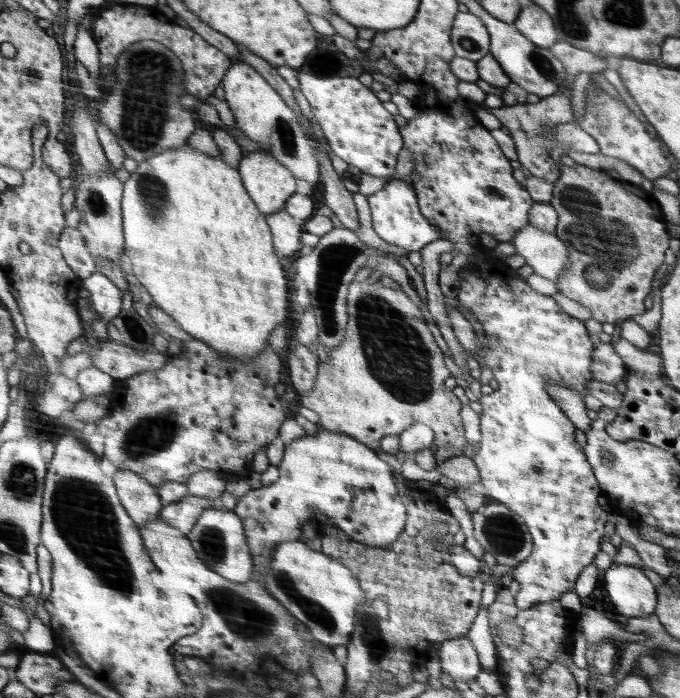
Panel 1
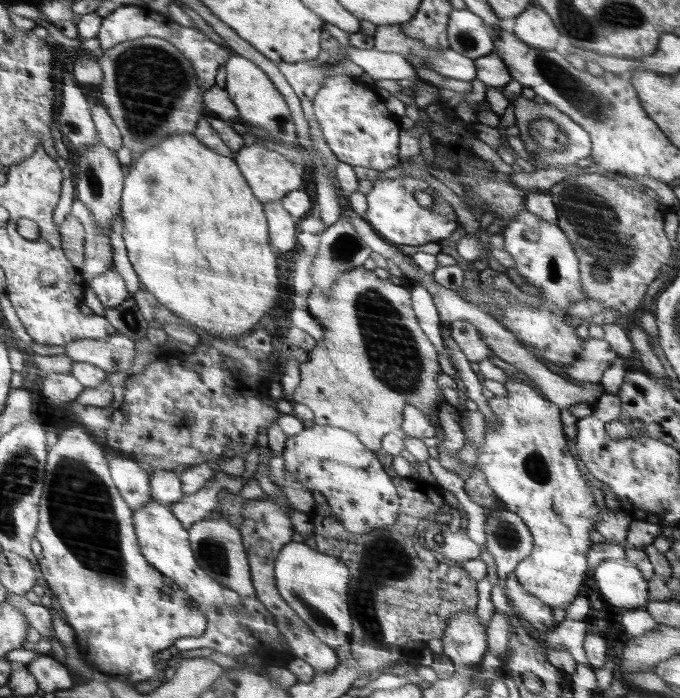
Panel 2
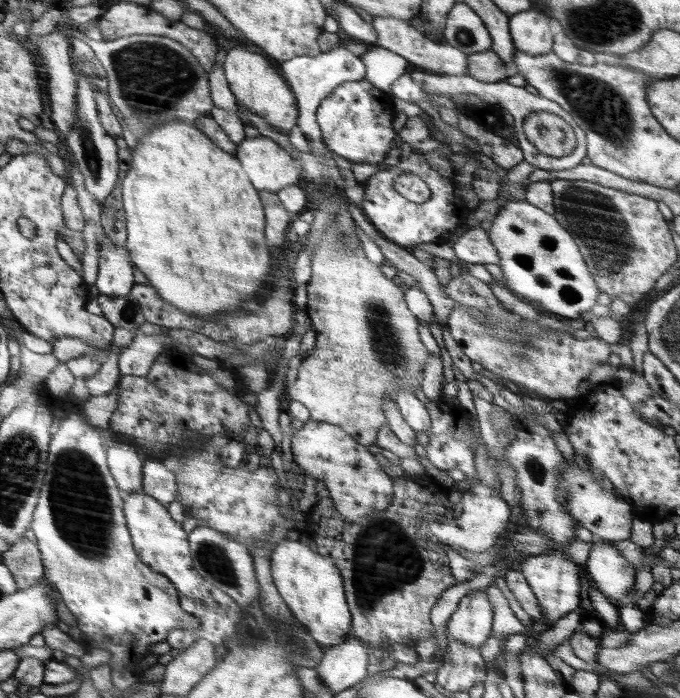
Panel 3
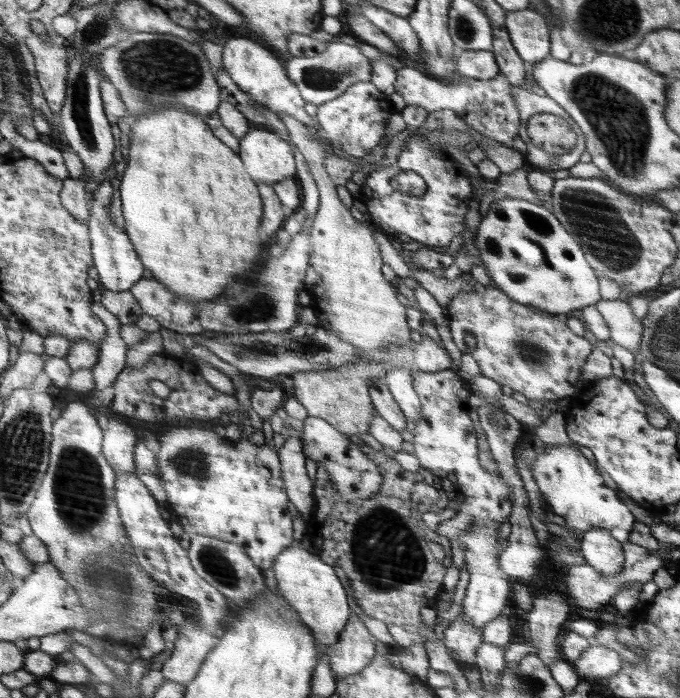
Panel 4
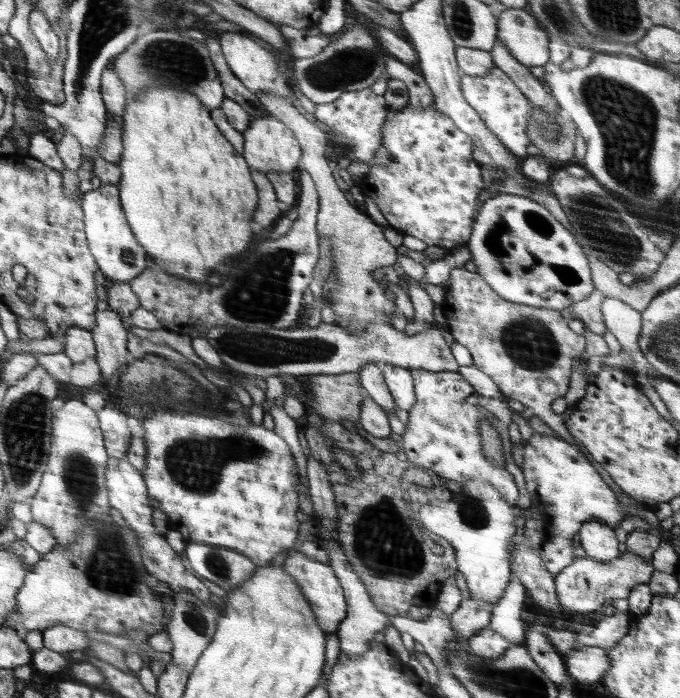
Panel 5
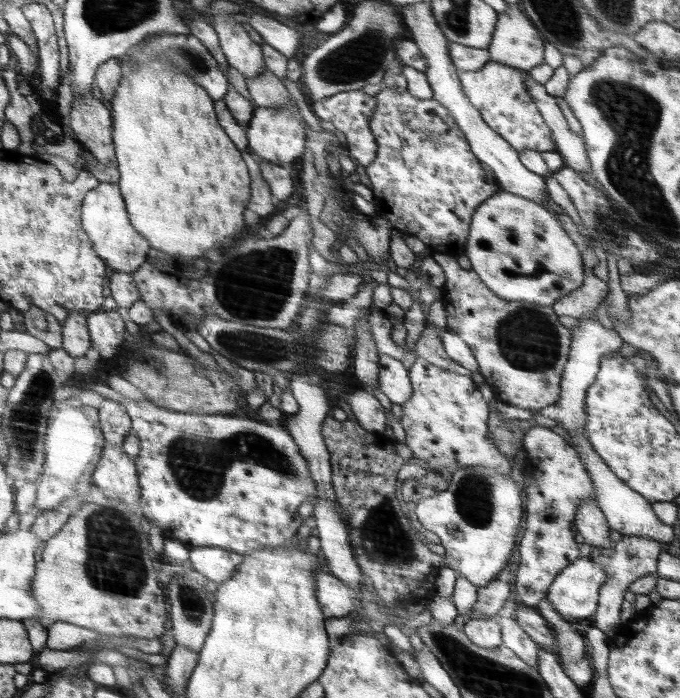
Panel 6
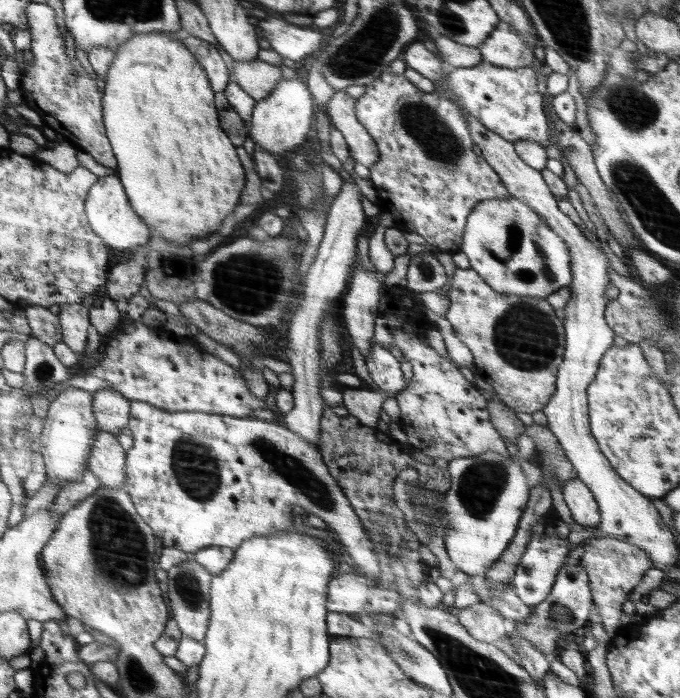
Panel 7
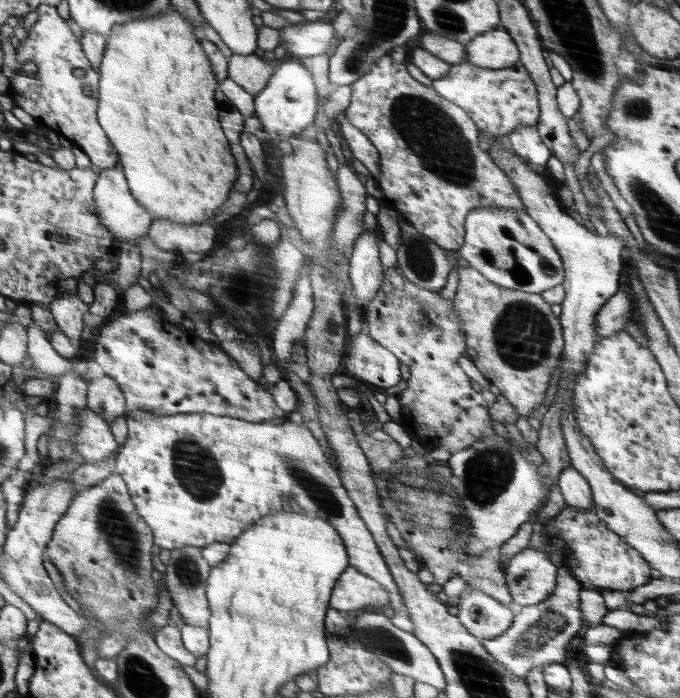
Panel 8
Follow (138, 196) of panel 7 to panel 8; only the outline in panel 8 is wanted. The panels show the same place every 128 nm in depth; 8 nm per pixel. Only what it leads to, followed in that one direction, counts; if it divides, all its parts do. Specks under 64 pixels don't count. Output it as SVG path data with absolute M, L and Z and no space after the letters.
M171 3L170 9L160 15L142 17L114 26L108 37L108 48L100 66L99 120L121 155L129 189L133 197L152 212L154 220L168 218L172 222L196 222L201 225L228 198L238 172L237 162L234 162L230 154L230 144L218 124L214 94L216 88L220 88L220 83L209 55L198 44L199 36L194 34L194 24L174 9Z

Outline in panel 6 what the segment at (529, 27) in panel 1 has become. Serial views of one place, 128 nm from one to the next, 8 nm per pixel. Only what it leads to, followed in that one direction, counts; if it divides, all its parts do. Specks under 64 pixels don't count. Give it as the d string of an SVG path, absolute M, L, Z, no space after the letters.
M518 6L501 12L489 48L490 61L529 71L544 61L544 38Z

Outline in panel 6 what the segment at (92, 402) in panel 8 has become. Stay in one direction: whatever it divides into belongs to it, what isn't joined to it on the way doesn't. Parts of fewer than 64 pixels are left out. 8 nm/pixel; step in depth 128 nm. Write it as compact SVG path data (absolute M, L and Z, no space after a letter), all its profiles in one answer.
M107 398L101 408L101 427L107 443L124 446L126 435L131 432L131 418L122 403Z

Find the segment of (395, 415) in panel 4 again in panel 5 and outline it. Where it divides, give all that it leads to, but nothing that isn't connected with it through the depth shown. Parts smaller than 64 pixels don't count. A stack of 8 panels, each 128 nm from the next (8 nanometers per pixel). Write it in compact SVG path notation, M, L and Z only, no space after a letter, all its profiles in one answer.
M364 363L358 373L360 374L361 387L365 395L372 397L372 400L378 403L386 411L386 414L393 414L397 407L382 376L383 369L381 365Z

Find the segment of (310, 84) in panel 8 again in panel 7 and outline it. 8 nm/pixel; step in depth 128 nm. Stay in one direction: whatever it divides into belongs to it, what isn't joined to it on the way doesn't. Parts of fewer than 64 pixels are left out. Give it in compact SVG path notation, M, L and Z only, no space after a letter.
M302 76L290 78L290 80L280 79L274 87L274 91L266 95L264 99L254 105L251 116L251 129L248 131L249 142L251 145L260 146L268 153L282 154L284 151L296 151L298 144L304 142L310 126L312 126L312 116L315 116L312 96L306 88L306 82Z

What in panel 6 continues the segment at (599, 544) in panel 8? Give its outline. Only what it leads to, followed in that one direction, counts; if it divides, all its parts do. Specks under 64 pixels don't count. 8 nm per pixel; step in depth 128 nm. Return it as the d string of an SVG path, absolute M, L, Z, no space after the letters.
M622 535L621 540L611 543L609 546L612 548L610 554L600 554L598 557L591 557L592 562L600 564L606 570L606 574L608 574L608 579L600 587L594 626L605 632L606 635L615 637L619 634L619 627L622 625L620 610L622 610L622 602L624 602L624 592L630 588L630 584L634 580L657 572L658 557L662 552L662 548L661 543L656 542L654 538L624 535Z

